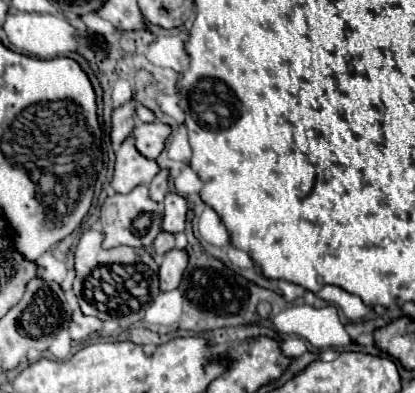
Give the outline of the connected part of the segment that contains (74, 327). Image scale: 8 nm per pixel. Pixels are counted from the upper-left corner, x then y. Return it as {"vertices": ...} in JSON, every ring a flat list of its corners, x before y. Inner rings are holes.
{"vertices":[[79,308,73,312,73,320,69,324,69,332,71,332,71,338,75,342,81,342,85,340,89,334,93,332,99,332,103,328,103,322,95,316,85,316]]}

